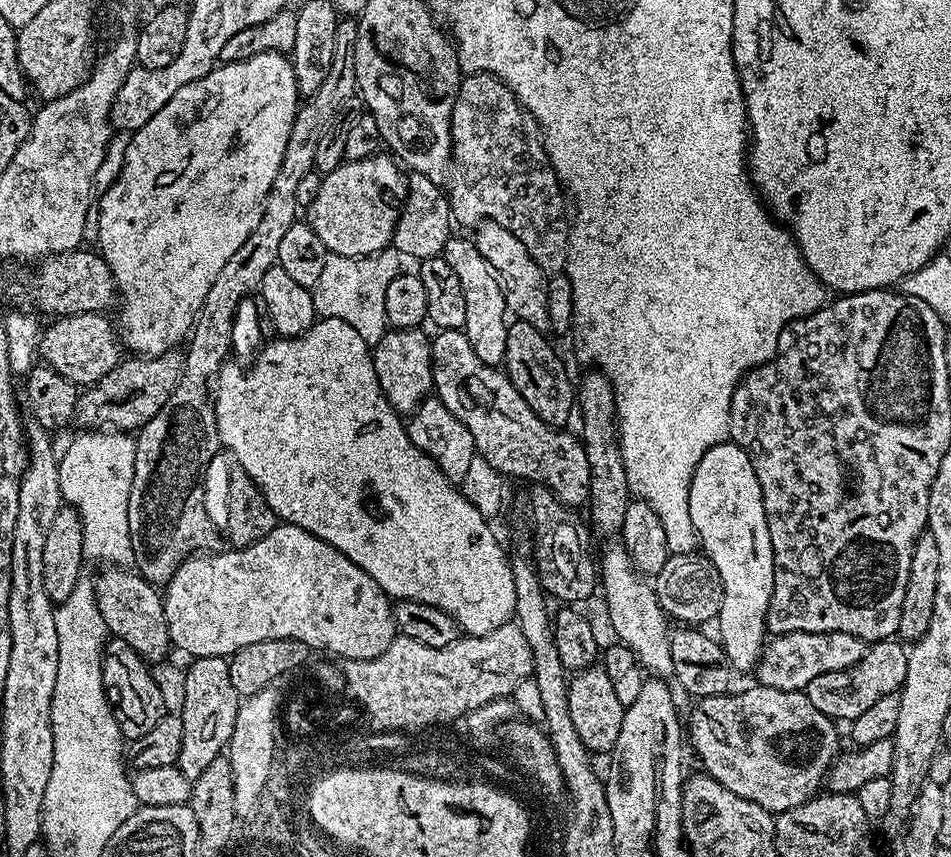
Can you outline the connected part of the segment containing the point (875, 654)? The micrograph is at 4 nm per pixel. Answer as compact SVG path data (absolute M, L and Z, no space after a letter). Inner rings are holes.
M899 639L875 641L862 658L862 662L858 662L853 668L814 678L814 682L810 682L806 689L810 702L814 702L814 707L822 710L822 714L826 714L834 722L854 721L866 714L866 710L870 710L870 706L874 706L878 698L886 698L886 694L891 692L899 693L904 687L908 653L909 649Z

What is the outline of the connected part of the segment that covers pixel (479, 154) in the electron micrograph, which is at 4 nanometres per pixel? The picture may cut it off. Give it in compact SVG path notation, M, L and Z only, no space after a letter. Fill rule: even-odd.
M474 72L465 75L461 79L460 89L452 107L452 164L454 165L454 184L456 180L461 194L469 196L476 203L477 214L484 216L480 218L487 218L491 223L500 224L506 230L510 230L510 234L514 234L514 238L518 238L518 242L522 242L522 246L526 246L526 250L532 255L534 262L545 274L560 274L564 272L564 263L568 261L568 233L570 231L570 208L568 216L568 208L564 205L564 194L566 198L565 189L562 187L560 177L552 169L552 163L544 149L544 141L539 124L536 123L535 118L526 109L520 107L520 101L516 99L513 92L497 76L492 76L489 72Z

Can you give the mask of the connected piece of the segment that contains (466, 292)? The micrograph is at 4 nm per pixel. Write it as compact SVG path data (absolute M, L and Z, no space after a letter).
M459 234L449 236L442 255L450 270L458 274L458 282L462 282L462 295L466 298L466 322L462 331L468 337L474 354L489 366L503 365L510 320L506 315L502 290L498 290L498 282L494 282L494 274L490 266L486 266L486 258L478 254L471 239L463 240Z

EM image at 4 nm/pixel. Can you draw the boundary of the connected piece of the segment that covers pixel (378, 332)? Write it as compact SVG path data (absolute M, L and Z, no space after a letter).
M392 250L367 258L328 255L318 282L310 289L317 317L342 318L342 322L358 330L362 342L376 345L390 328L386 318L386 290L401 271L400 263L401 257Z

